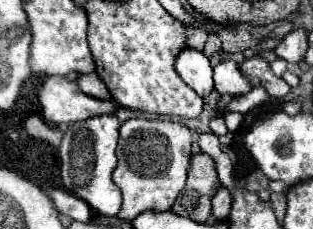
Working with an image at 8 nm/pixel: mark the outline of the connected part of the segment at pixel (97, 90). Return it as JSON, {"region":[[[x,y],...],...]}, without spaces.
{"region":[[[90,73],[90,75],[80,75],[78,77],[78,87],[86,93],[86,95],[92,95],[96,99],[102,99],[102,101],[108,101],[110,99],[110,93],[106,89],[106,85],[100,81],[100,77],[96,73]]]}

